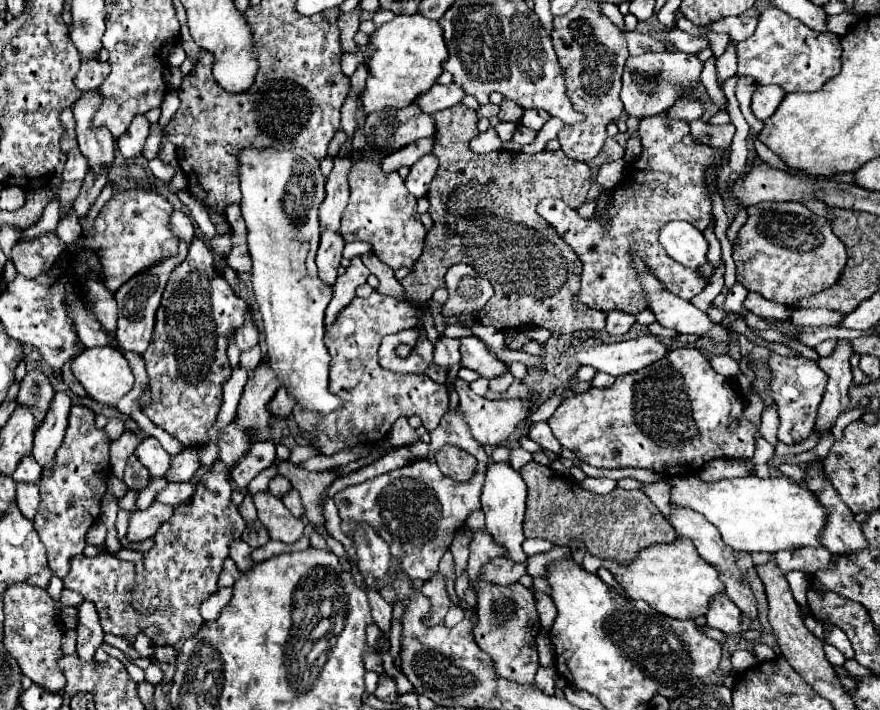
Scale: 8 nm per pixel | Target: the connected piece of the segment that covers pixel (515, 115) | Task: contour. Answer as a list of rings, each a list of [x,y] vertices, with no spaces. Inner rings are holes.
[[[504,98],[502,104],[500,104],[500,112],[498,112],[498,118],[500,122],[518,122],[524,114],[524,108],[518,106],[516,102],[512,102],[510,98]]]

